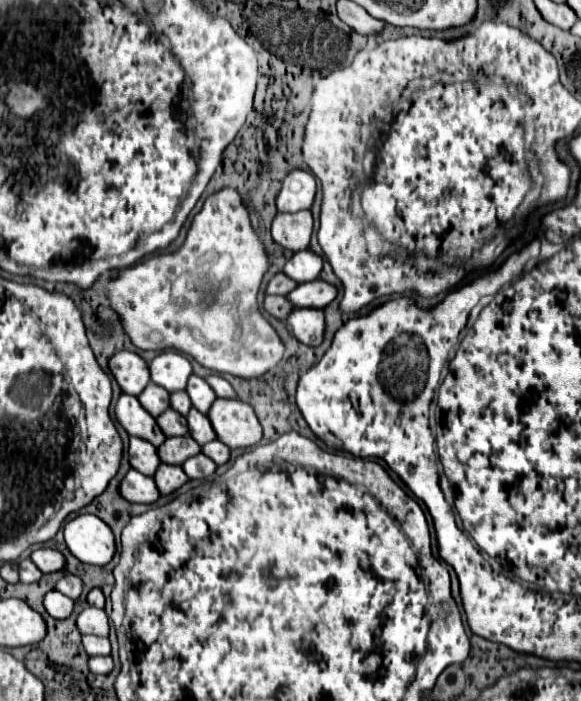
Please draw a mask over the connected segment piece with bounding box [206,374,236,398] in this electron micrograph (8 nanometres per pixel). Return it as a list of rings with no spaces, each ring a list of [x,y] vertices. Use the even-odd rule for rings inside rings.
[[[214,374],[214,376],[208,376],[206,382],[214,388],[214,392],[216,392],[218,398],[236,398],[234,388],[232,388],[222,376],[216,376],[216,374]]]

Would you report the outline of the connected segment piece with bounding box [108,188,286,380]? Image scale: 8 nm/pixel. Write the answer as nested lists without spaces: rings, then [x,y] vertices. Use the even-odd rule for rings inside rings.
[[[222,188],[206,198],[202,210],[192,220],[192,226],[186,234],[184,244],[176,252],[154,256],[126,270],[120,270],[118,276],[108,282],[108,302],[110,302],[110,308],[120,316],[122,328],[130,336],[130,342],[136,348],[178,350],[182,354],[192,356],[200,366],[210,368],[214,372],[232,374],[244,380],[254,380],[266,374],[268,370],[272,370],[282,360],[284,350],[286,350],[276,330],[258,310],[256,296],[258,296],[258,290],[268,266],[270,264],[268,264],[266,248],[252,228],[252,222],[248,218],[248,208],[244,206],[244,202],[240,202],[240,194],[230,194],[230,188]],[[182,274],[192,274],[192,276],[184,286],[178,286],[182,290],[176,290],[174,286],[176,278],[180,278]],[[214,306],[224,308],[228,312],[226,322],[230,322],[230,328],[218,328],[218,332],[208,332],[206,316],[216,312]]]

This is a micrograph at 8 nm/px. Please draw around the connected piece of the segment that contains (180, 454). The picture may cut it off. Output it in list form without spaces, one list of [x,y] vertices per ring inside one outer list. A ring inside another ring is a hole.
[[[178,436],[178,438],[168,438],[160,448],[158,456],[164,464],[174,464],[182,466],[188,458],[200,454],[200,446],[190,438],[190,436]]]

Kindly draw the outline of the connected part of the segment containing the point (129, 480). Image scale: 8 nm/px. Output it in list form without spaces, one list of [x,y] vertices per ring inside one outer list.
[[[134,468],[122,480],[120,494],[128,502],[138,502],[138,504],[154,504],[160,498],[160,492],[154,484],[154,478],[144,476]]]

